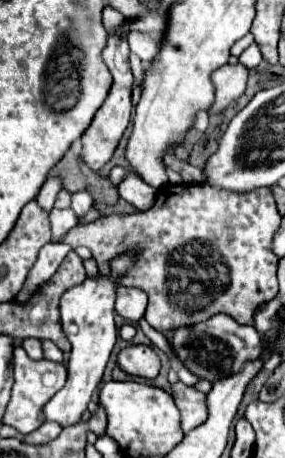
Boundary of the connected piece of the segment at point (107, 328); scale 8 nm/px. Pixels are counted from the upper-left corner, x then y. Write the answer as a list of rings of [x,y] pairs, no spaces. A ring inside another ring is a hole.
[[[130,251],[122,253],[120,257],[114,257],[114,261],[110,261],[108,275],[98,271],[96,277],[86,277],[86,281],[80,287],[72,287],[62,295],[60,321],[62,321],[62,331],[72,345],[72,351],[70,351],[66,385],[42,409],[46,421],[54,421],[60,427],[76,425],[82,419],[84,411],[88,409],[90,397],[102,379],[104,367],[116,343],[114,297],[116,297],[116,289],[120,287],[118,279],[126,269],[130,269],[130,265],[134,265],[134,259],[136,259],[136,253],[130,253]]]

